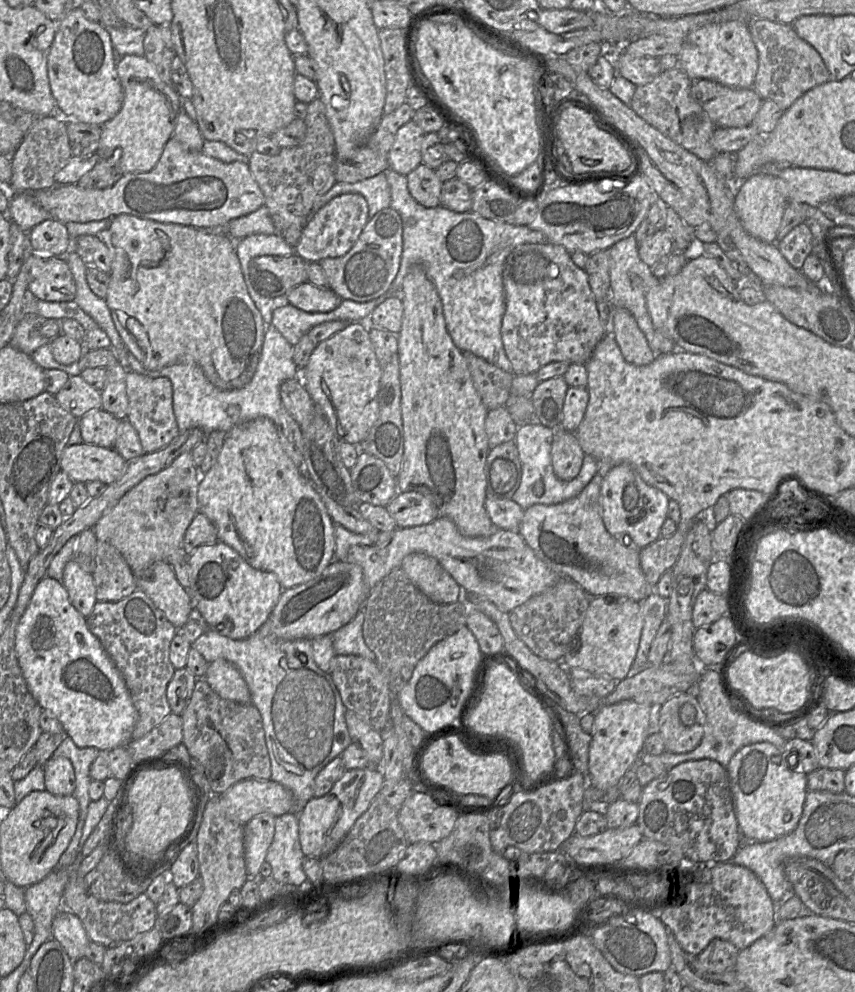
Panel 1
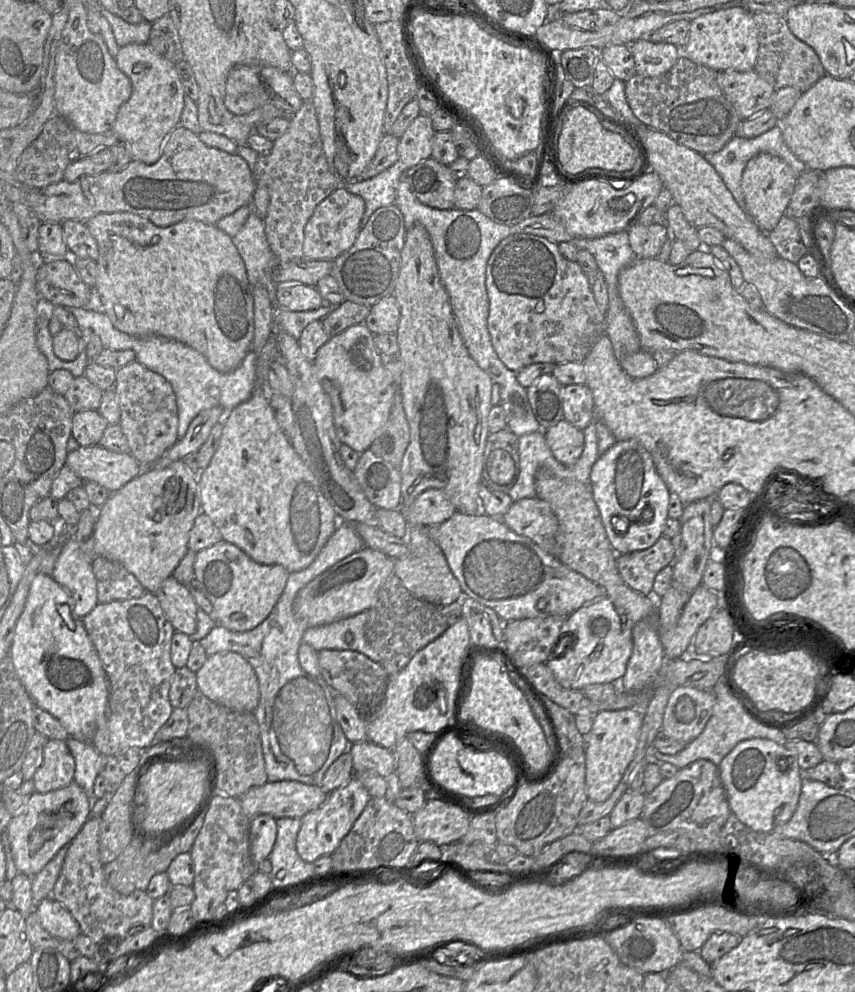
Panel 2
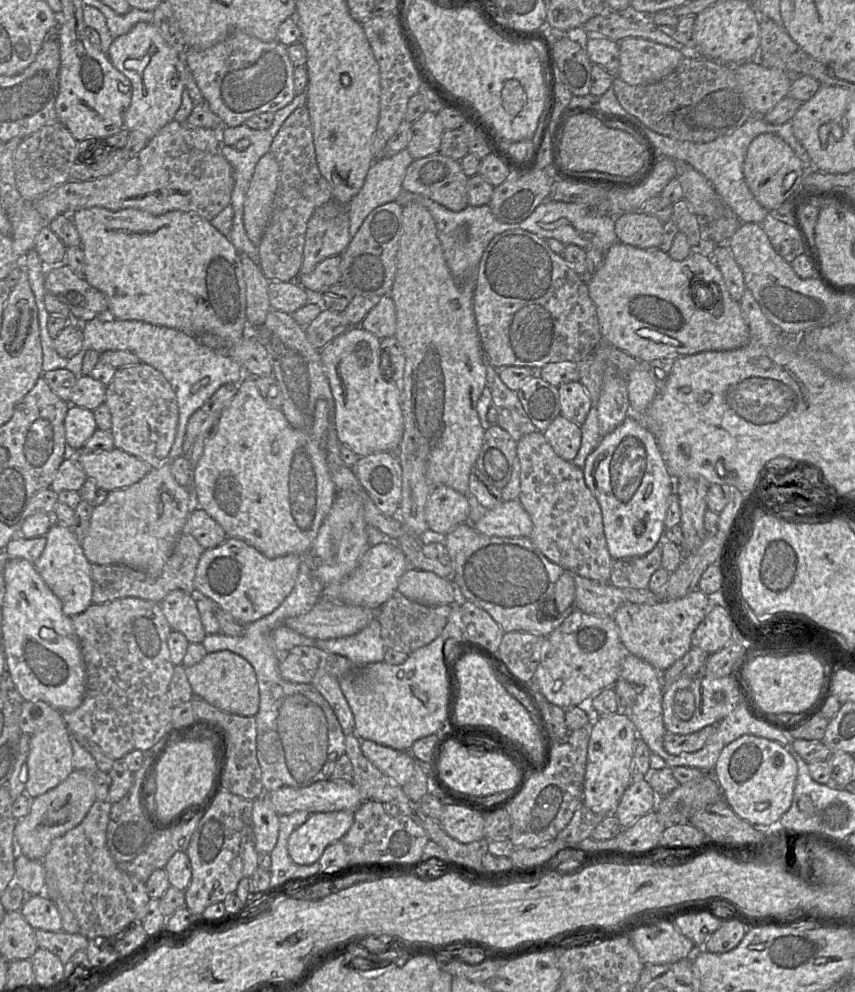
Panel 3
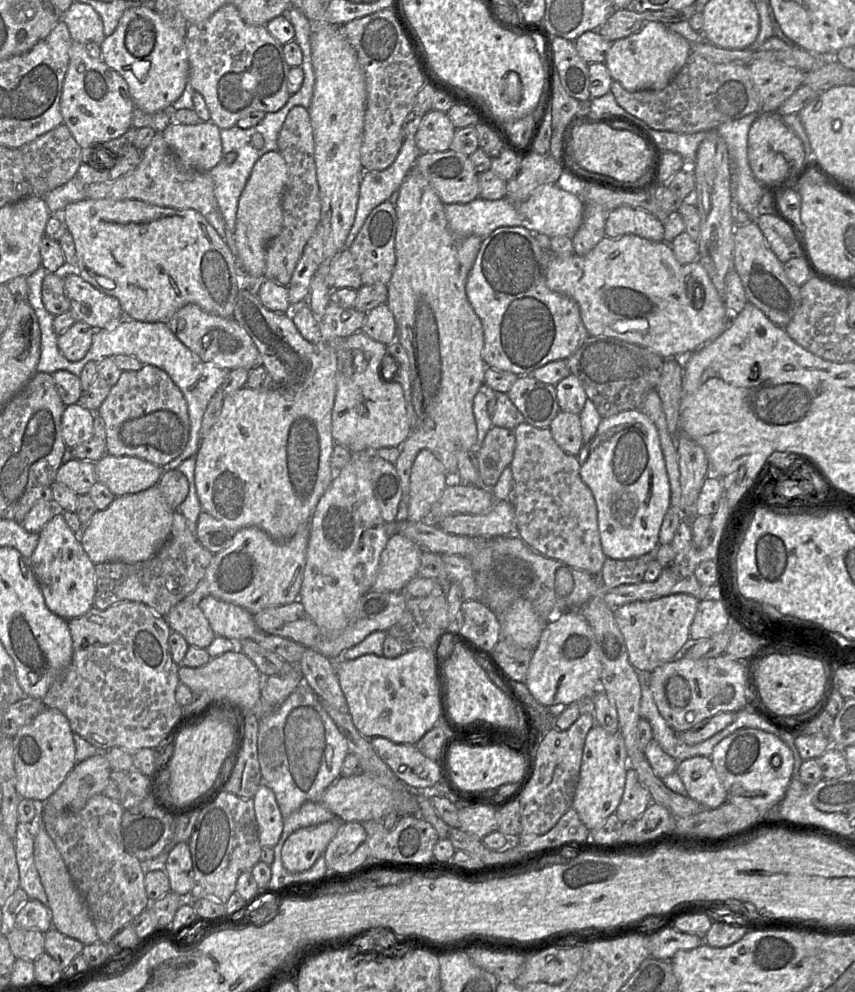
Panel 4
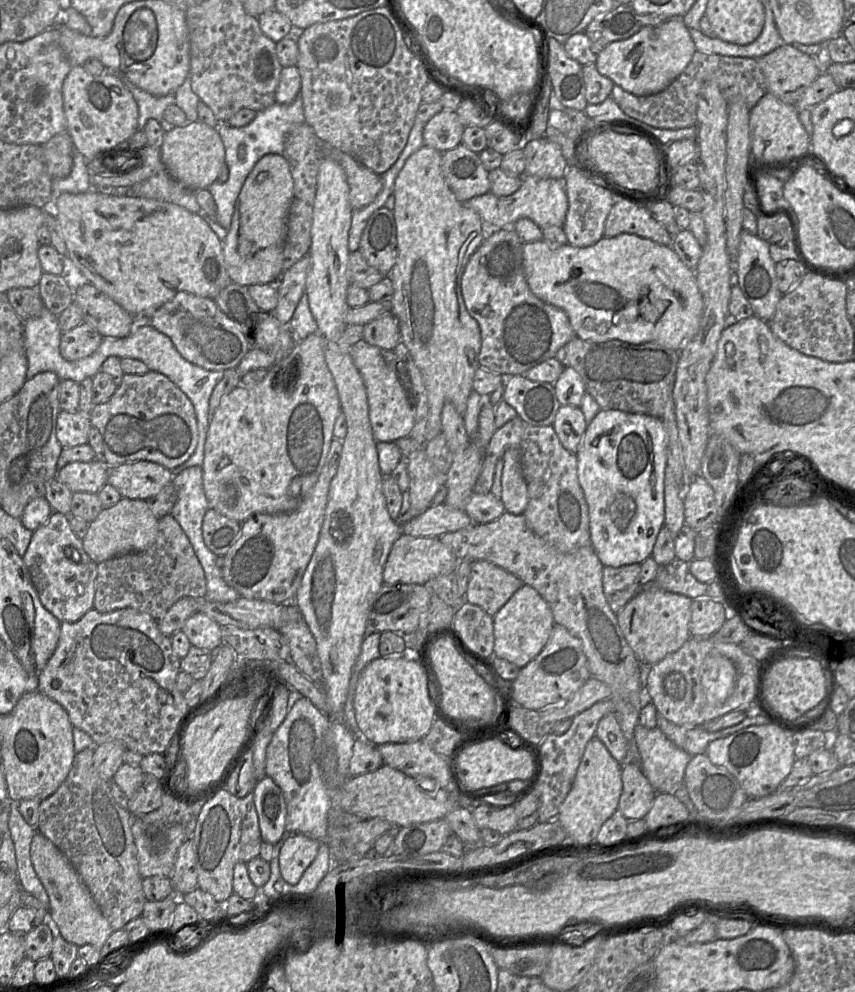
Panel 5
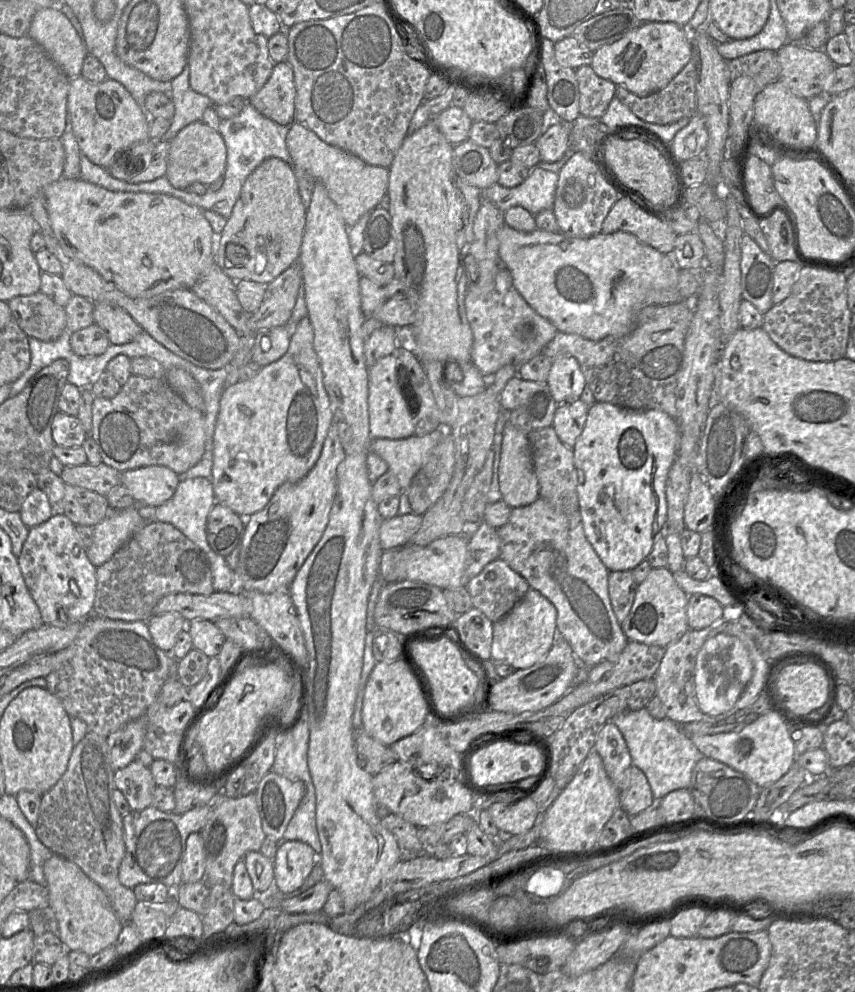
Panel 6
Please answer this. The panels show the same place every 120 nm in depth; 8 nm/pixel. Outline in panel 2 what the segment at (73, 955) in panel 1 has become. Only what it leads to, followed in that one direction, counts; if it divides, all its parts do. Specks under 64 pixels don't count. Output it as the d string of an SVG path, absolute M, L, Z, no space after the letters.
M46 898L34 907L41 926L52 936L70 940L81 934L81 929L71 913L58 901Z

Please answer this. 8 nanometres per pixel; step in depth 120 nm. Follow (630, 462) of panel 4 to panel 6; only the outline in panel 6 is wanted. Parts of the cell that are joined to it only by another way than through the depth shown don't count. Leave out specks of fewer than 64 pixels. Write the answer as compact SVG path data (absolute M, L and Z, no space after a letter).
M605 402L589 406L585 426L572 448L574 484L585 536L609 572L632 571L650 554L656 534L666 536L666 481L678 441L677 421L665 412L632 411Z

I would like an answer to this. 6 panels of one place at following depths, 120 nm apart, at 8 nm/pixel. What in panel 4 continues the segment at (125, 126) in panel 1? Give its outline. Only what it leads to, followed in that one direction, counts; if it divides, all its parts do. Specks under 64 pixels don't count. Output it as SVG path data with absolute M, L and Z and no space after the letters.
M147 7L125 10L115 31L103 40L100 49L104 63L126 81L135 107L147 114L158 113L172 106L181 97L189 81L186 34L178 33Z

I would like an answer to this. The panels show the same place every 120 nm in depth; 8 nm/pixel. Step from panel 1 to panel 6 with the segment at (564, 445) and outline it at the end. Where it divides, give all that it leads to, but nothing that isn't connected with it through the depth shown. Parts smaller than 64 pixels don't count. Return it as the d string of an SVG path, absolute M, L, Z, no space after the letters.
M580 398L574 403L561 403L556 407L552 428L560 441L570 449L585 426L588 409L589 406Z

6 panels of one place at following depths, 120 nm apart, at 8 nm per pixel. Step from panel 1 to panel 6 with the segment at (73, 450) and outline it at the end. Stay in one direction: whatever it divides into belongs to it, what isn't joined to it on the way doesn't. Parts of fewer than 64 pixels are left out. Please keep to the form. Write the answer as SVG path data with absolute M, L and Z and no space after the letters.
M146 466L124 471L120 475L120 485L125 486L137 503L158 507L168 501L179 484L178 475L164 466Z

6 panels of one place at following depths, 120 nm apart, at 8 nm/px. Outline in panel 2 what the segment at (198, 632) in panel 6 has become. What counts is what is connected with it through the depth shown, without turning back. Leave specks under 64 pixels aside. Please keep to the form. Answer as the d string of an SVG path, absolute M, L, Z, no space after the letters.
M168 577L154 594L176 632L191 636L197 629L197 604L184 585Z

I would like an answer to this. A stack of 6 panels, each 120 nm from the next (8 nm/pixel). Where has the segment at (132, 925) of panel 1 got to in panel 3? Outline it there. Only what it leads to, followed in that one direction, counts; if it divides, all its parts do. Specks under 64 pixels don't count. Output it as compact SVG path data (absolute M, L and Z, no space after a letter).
M95 801L83 821L64 835L55 838L43 858L45 868L45 895L52 901L62 897L75 915L80 934L89 940L118 938L135 921L143 921L150 897L146 884L119 869L107 846L106 830L112 804Z

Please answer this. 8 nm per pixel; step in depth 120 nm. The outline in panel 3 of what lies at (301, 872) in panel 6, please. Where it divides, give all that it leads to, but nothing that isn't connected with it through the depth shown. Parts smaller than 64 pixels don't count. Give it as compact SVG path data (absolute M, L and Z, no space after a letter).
M355 811L313 813L288 840L288 853L298 865L312 865L319 861L324 850L341 840L354 821Z

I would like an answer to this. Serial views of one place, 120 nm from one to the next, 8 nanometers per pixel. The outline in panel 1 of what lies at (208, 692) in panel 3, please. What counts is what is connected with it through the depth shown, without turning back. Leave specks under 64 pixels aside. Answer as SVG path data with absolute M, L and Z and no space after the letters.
M224 659L209 663L204 679L221 698L239 704L251 703L249 688L232 663Z

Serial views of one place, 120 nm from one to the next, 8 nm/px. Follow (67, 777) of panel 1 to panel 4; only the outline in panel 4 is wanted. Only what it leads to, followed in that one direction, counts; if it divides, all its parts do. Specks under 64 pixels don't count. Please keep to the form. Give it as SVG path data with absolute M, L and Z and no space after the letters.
M47 707L34 720L22 727L13 737L16 790L22 798L44 802L62 784L76 765L76 747L68 718L58 709Z

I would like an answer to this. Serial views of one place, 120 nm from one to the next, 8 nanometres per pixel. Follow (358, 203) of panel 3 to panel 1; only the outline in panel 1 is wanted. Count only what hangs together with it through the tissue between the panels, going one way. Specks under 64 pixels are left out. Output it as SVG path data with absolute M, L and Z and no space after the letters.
M379 173L356 183L336 182L324 195L317 198L309 214L309 219L333 198L347 193L361 194L367 201L369 220L380 210L390 207L391 191L386 175Z

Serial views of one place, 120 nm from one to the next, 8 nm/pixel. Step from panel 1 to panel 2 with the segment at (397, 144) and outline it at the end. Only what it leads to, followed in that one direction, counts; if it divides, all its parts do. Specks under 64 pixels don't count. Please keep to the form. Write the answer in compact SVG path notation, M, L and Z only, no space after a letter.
M418 115L399 138L399 160L409 169L430 158L434 134L430 116Z

